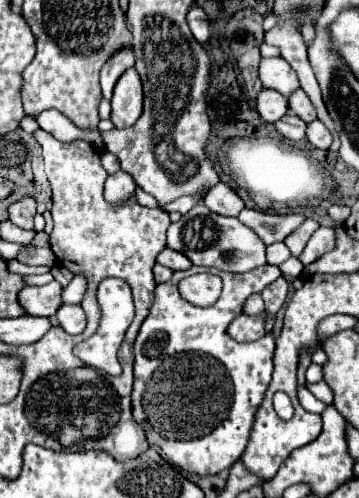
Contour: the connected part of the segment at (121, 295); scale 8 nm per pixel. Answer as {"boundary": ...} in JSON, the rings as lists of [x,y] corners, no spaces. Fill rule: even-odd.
{"boundary":[[[105,279],[99,289],[97,289],[97,299],[99,299],[99,307],[103,311],[103,319],[101,319],[101,325],[99,325],[99,331],[79,343],[75,347],[75,355],[89,367],[93,369],[99,369],[99,371],[112,371],[114,376],[121,374],[122,367],[119,363],[117,353],[119,351],[119,345],[125,337],[125,329],[129,327],[129,323],[133,321],[133,299],[131,299],[131,289],[127,287],[127,283],[123,279]]]}

